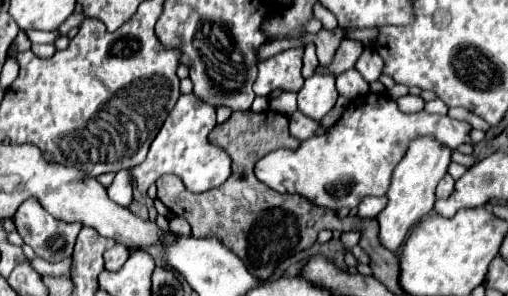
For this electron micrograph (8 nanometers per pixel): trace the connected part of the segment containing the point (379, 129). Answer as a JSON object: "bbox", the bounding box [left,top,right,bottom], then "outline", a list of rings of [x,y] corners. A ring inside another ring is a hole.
{"bbox":[255,93,471,211],"outline":[[[367,93],[351,101],[341,119],[325,135],[303,141],[299,149],[277,149],[259,159],[255,175],[279,193],[297,193],[321,207],[339,211],[341,207],[357,207],[367,195],[385,195],[391,187],[391,173],[413,139],[435,137],[441,145],[457,149],[461,143],[471,143],[467,137],[469,129],[471,125],[447,115],[441,117],[427,111],[403,113],[397,101],[387,95]]]}

